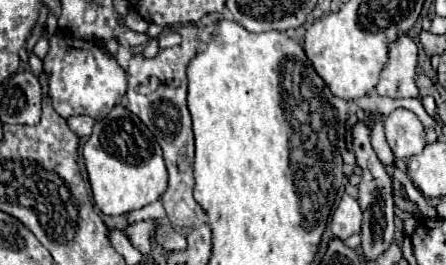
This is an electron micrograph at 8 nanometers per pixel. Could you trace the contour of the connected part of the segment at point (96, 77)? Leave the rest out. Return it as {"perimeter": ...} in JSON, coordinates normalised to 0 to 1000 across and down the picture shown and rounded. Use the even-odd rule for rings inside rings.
{"perimeter":[[[128,125],[114,140],[114,177],[96,223],[96,245],[110,291],[110,358],[119,366],[119,404],[146,449],[155,449],[159,434],[200,434],[213,457],[226,457],[280,366],[280,268],[253,215],[235,200],[231,177],[213,162]]]}

